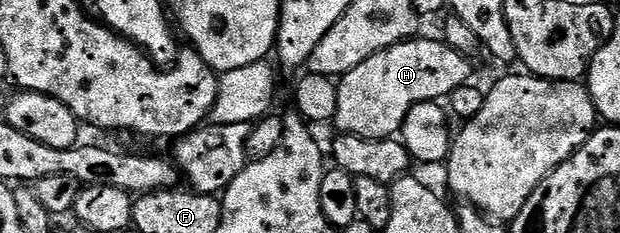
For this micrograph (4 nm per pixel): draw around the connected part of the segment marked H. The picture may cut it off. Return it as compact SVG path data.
M410 39L401 41L398 45L387 47L371 59L363 59L359 67L347 71L345 76L337 81L339 91L339 111L335 122L336 128L341 129L342 134L350 133L356 137L367 139L384 139L400 134L401 125L407 119L407 115L413 110L414 105L424 101L440 102L448 99L459 87L470 84L473 73L470 58L465 57L459 51L455 51L444 40L421 41L422 39Z

